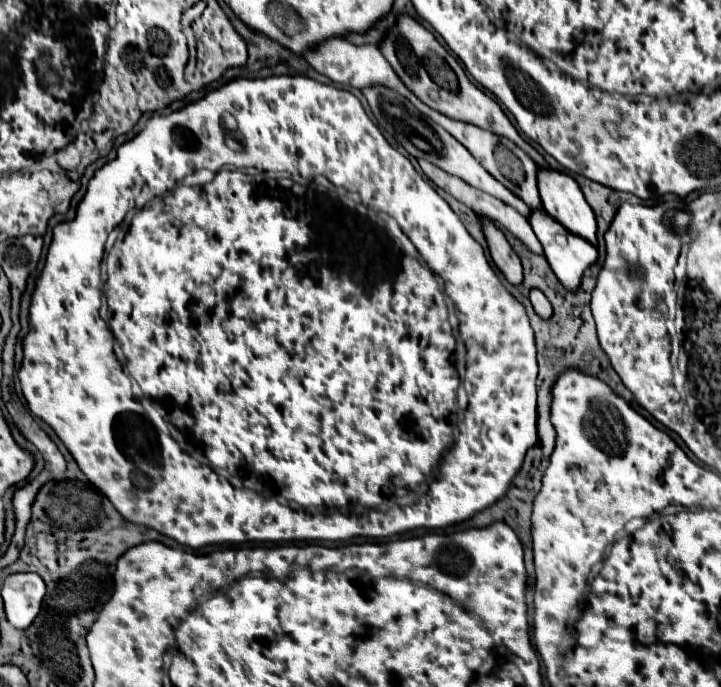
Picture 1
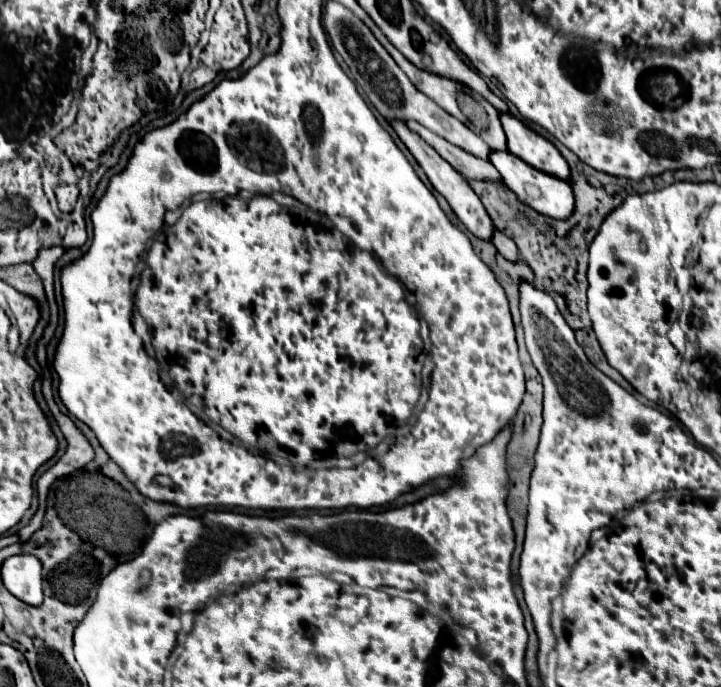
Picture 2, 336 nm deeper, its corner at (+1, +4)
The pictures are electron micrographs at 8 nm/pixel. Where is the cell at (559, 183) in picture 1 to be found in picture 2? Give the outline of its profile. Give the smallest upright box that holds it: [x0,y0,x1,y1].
[500,112,570,182]

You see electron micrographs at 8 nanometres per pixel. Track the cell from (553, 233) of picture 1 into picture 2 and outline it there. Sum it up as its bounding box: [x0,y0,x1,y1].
[490,150,574,220]

